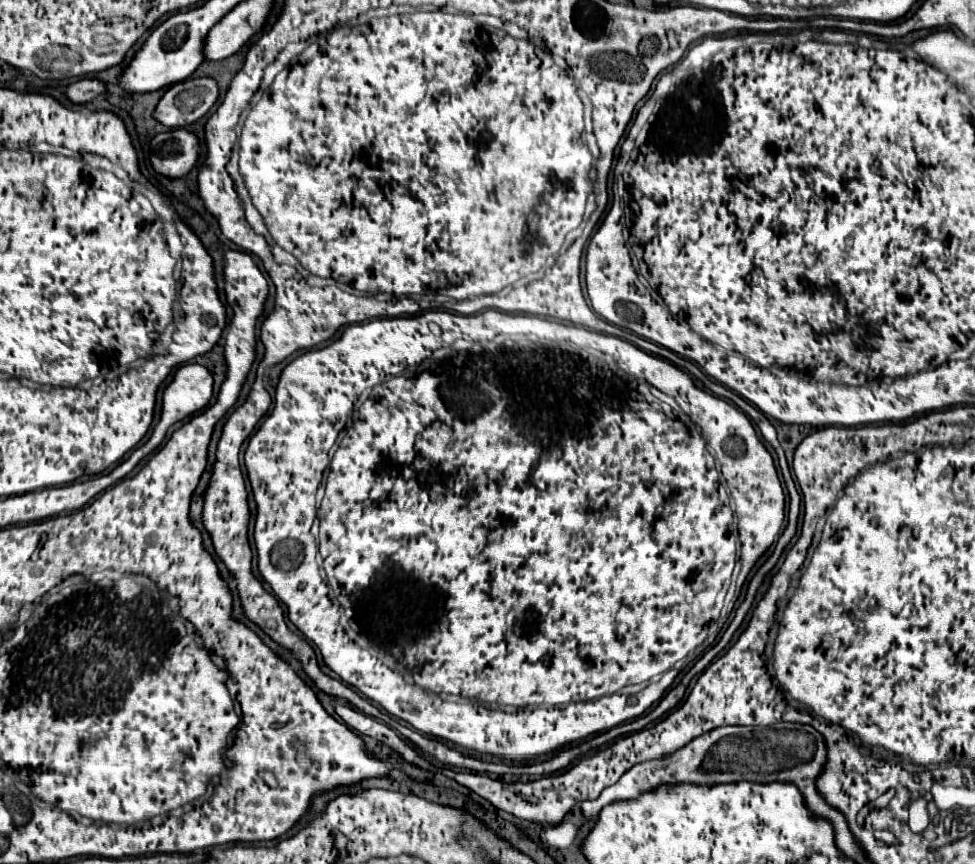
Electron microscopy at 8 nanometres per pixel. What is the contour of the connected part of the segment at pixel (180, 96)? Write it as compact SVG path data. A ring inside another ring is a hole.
M197 77L171 85L161 97L155 119L165 127L185 127L201 119L219 99L219 85L213 77Z

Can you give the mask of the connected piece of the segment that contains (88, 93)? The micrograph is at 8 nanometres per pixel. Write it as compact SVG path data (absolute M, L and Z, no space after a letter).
M81 79L67 87L67 97L73 103L87 103L99 95L105 95L105 89L107 85L99 79Z

